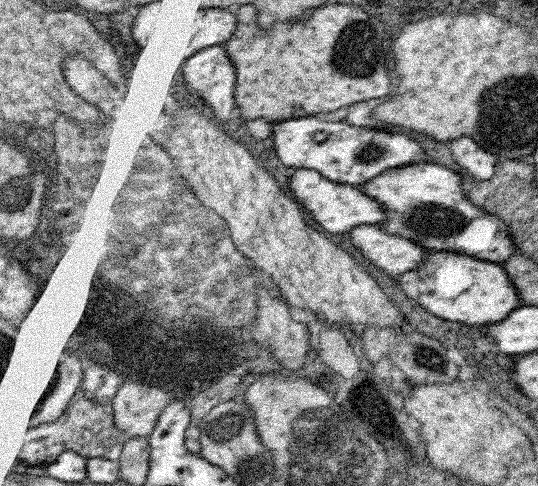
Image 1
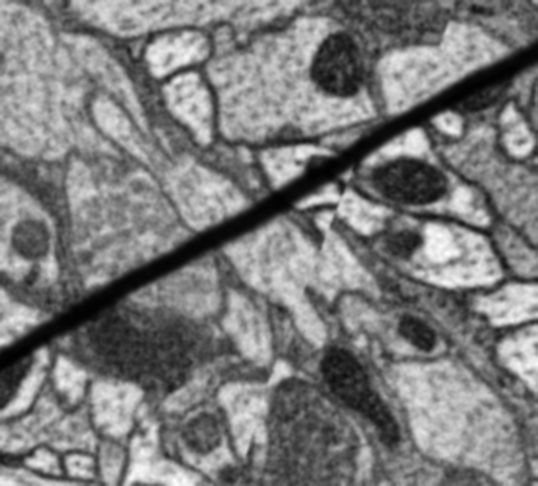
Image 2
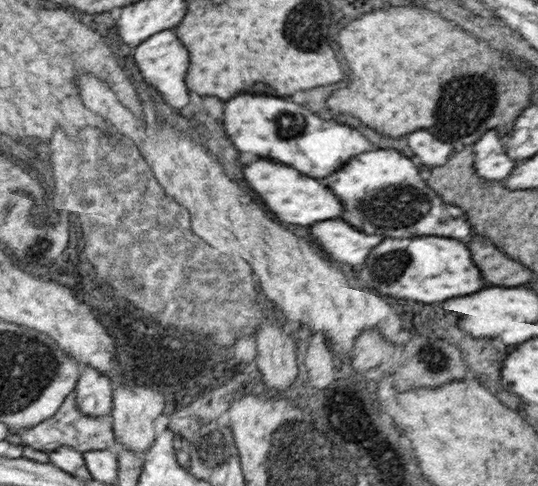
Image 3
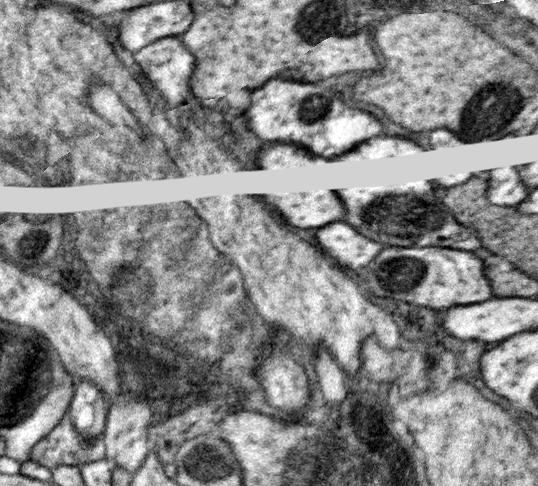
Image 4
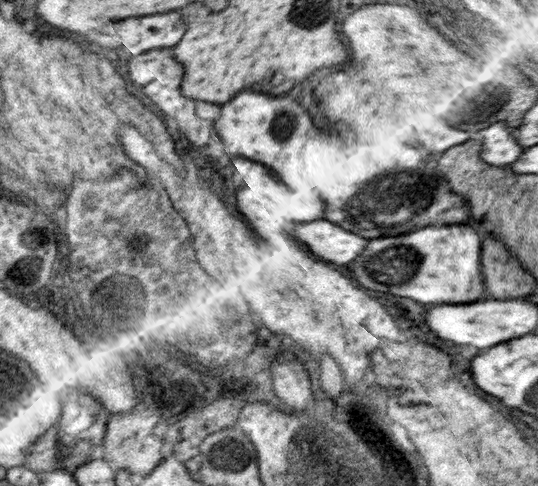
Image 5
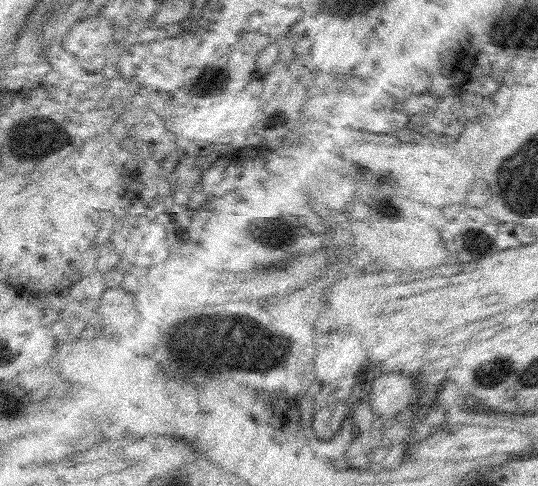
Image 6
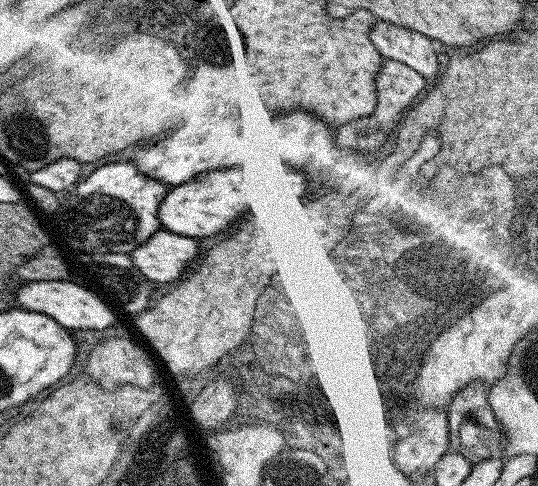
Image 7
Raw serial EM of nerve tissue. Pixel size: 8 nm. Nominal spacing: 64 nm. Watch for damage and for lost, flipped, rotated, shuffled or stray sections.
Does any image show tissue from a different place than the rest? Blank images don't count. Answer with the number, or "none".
6

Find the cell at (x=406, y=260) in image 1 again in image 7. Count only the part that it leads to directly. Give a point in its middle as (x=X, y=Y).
(x=157, y=262)

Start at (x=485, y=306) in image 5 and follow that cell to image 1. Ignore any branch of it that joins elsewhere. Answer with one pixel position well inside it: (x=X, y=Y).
(x=529, y=328)

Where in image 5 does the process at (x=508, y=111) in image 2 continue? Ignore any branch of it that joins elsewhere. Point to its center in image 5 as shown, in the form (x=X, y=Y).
(x=500, y=149)

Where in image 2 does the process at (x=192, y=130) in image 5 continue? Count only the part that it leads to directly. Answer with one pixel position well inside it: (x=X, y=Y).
(x=189, y=100)

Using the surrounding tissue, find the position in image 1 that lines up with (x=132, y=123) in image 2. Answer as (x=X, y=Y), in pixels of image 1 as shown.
(x=114, y=94)

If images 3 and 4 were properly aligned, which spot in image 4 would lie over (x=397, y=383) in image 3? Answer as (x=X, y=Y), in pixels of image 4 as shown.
(x=404, y=384)

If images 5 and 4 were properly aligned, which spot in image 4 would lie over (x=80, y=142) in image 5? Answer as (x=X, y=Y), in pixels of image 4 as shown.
(x=57, y=108)

